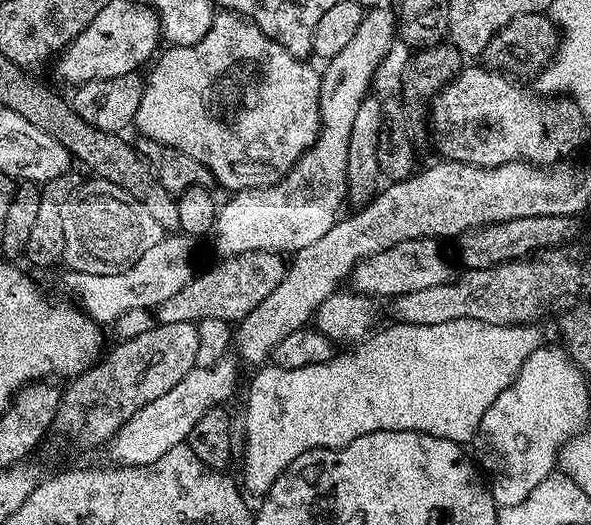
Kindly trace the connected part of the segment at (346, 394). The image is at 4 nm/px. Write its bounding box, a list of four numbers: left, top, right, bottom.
[241,319,541,497]

